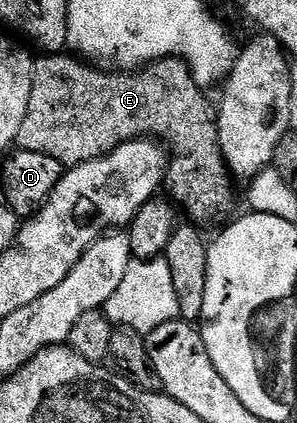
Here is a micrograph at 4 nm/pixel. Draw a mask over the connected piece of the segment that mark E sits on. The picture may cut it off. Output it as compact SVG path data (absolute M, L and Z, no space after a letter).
M41 55L33 62L33 86L27 115L19 128L17 149L51 155L63 167L81 165L105 157L115 147L138 139L160 139L167 146L169 168L165 170L164 192L174 206L198 227L224 227L234 220L237 189L225 164L217 134L217 105L209 102L206 90L193 78L189 64L178 57L153 61L136 71L106 71L73 55Z

